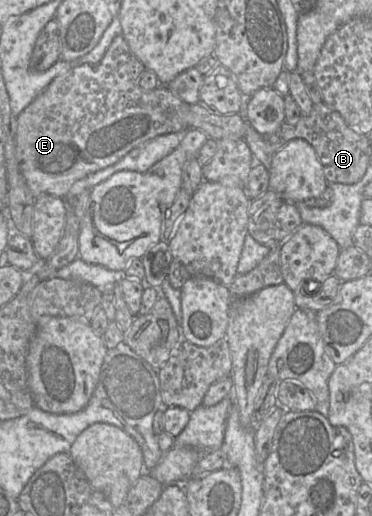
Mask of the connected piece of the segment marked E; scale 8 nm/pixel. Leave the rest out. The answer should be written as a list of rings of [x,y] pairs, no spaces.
[[[120,34],[113,39],[97,65],[82,64],[57,76],[17,116],[16,158],[34,198],[43,194],[64,198],[76,181],[115,164],[146,141],[189,129],[190,104],[176,97],[166,85],[158,85],[151,91],[142,89],[129,74],[130,58],[131,50]]]

